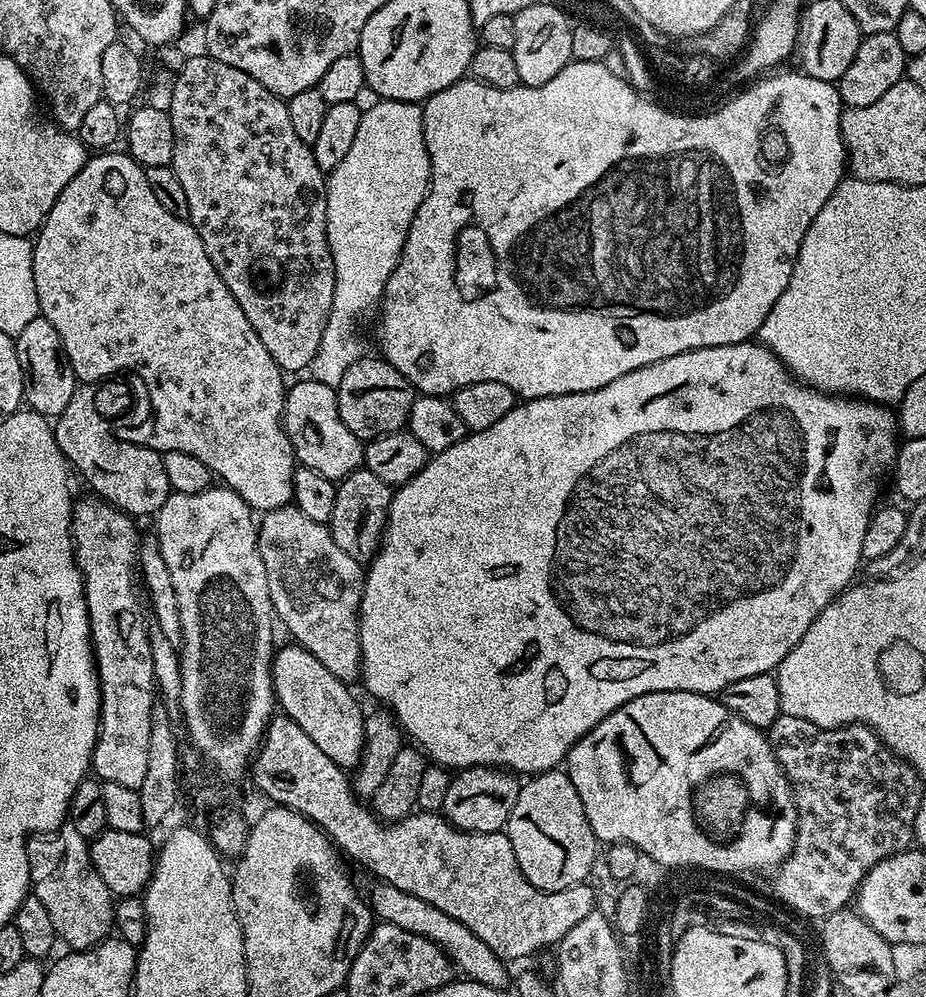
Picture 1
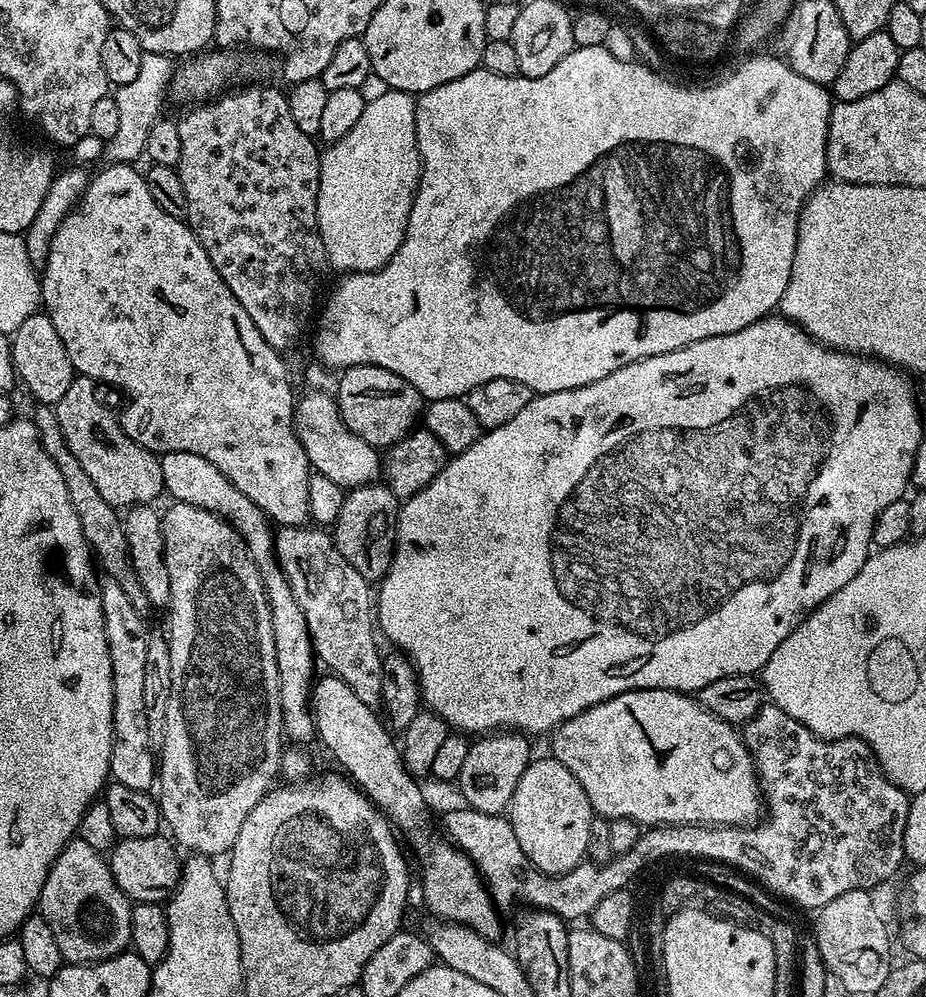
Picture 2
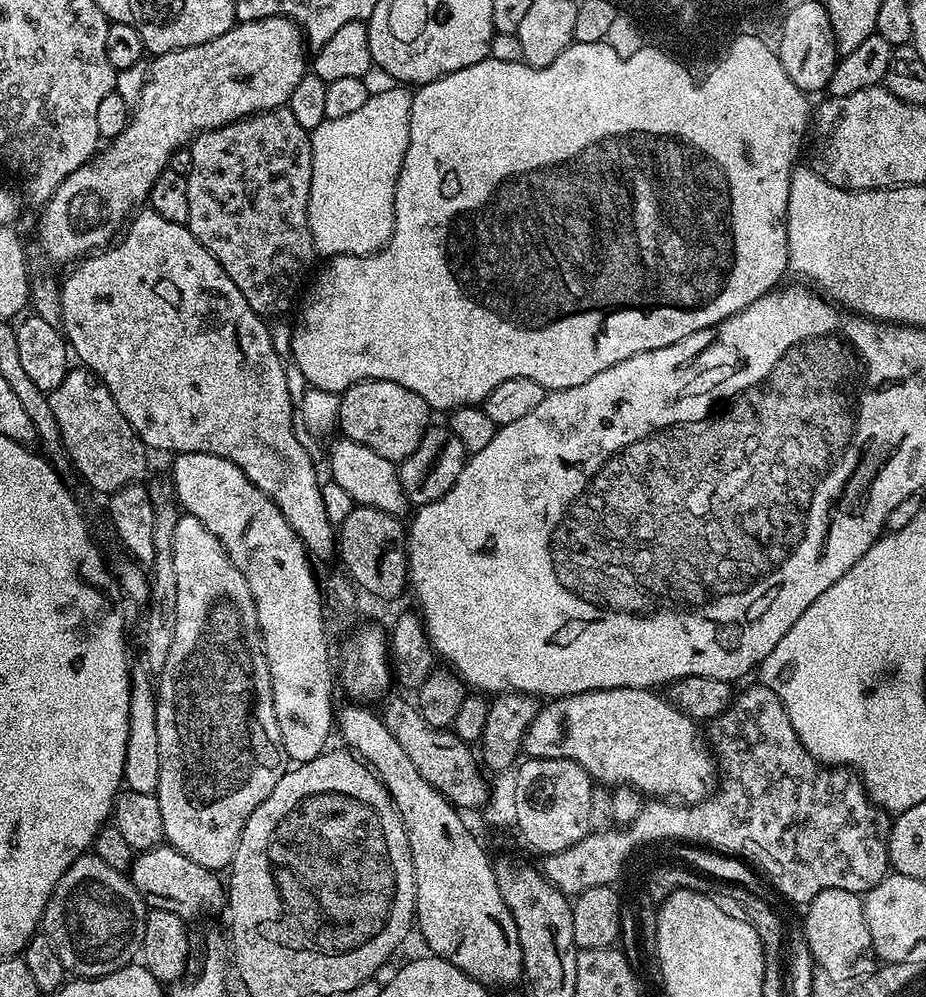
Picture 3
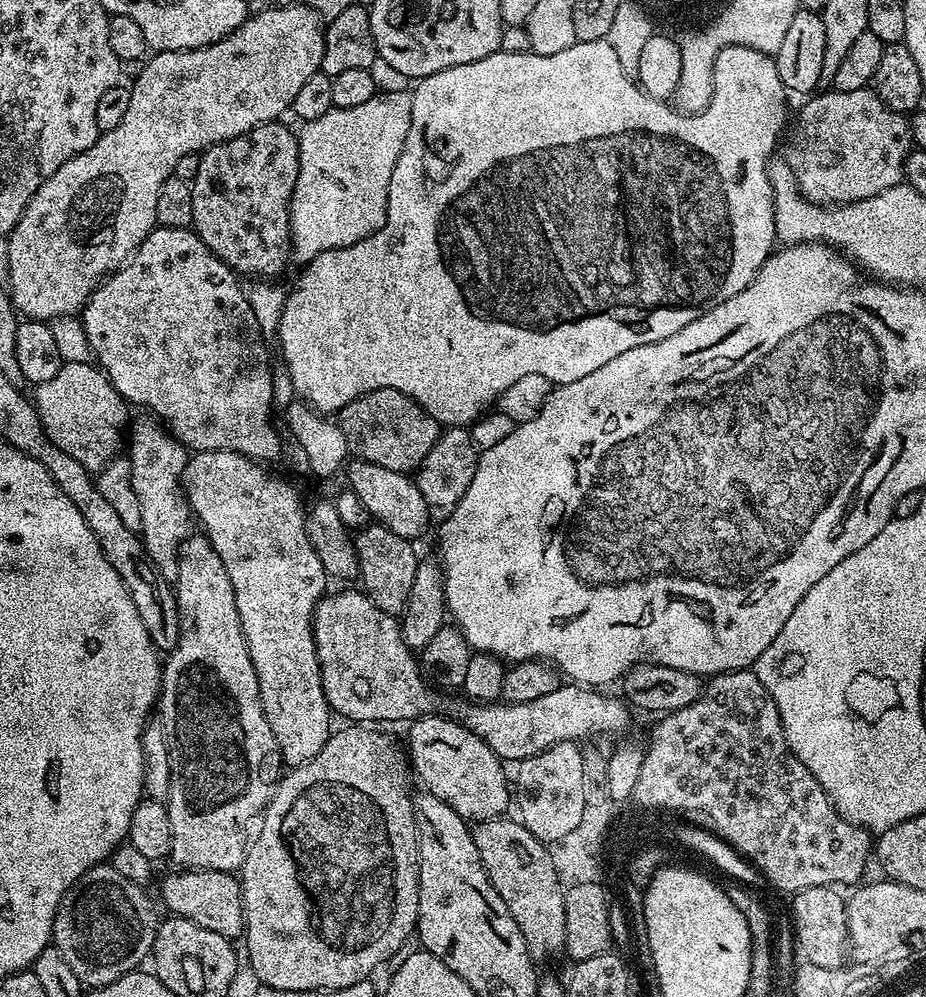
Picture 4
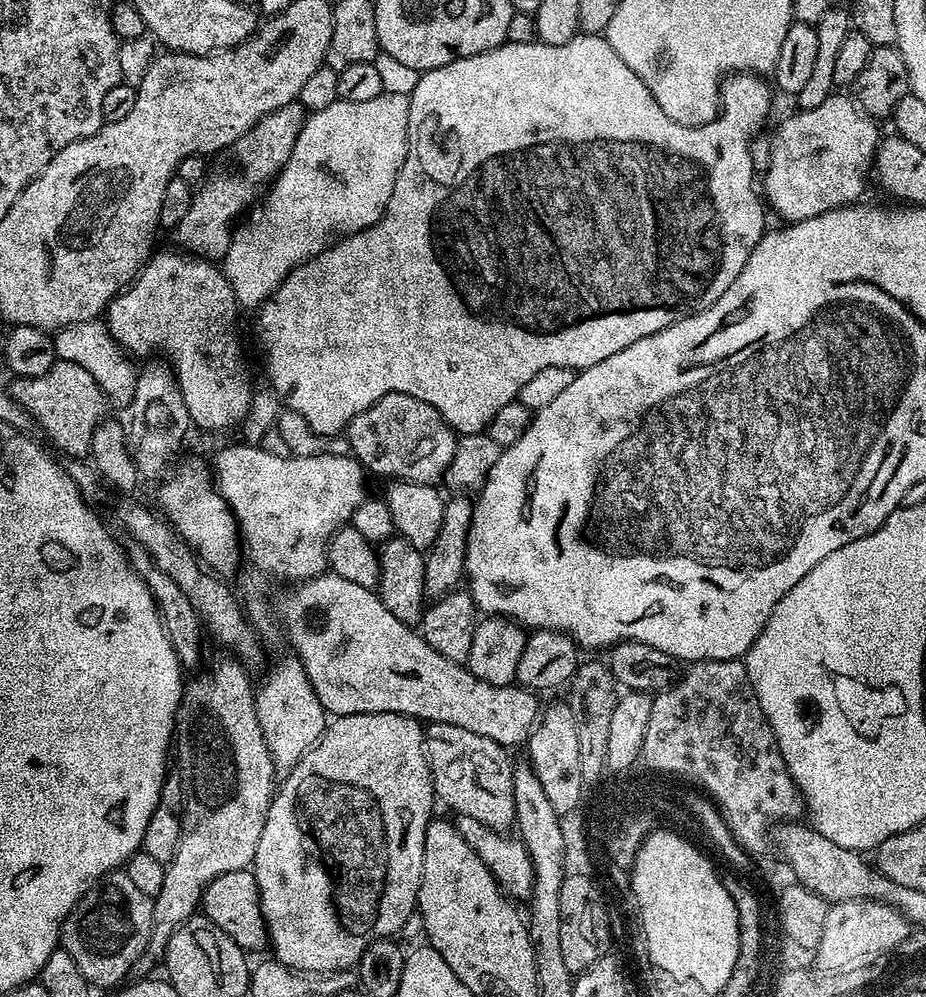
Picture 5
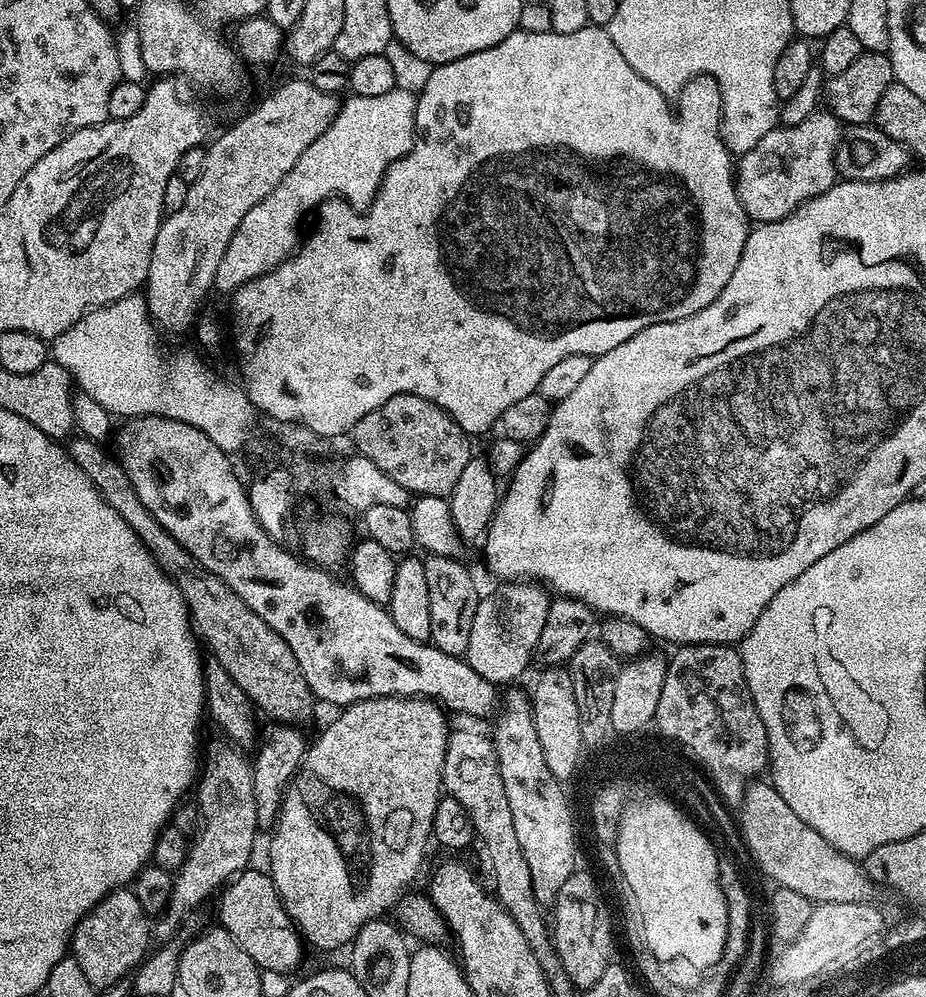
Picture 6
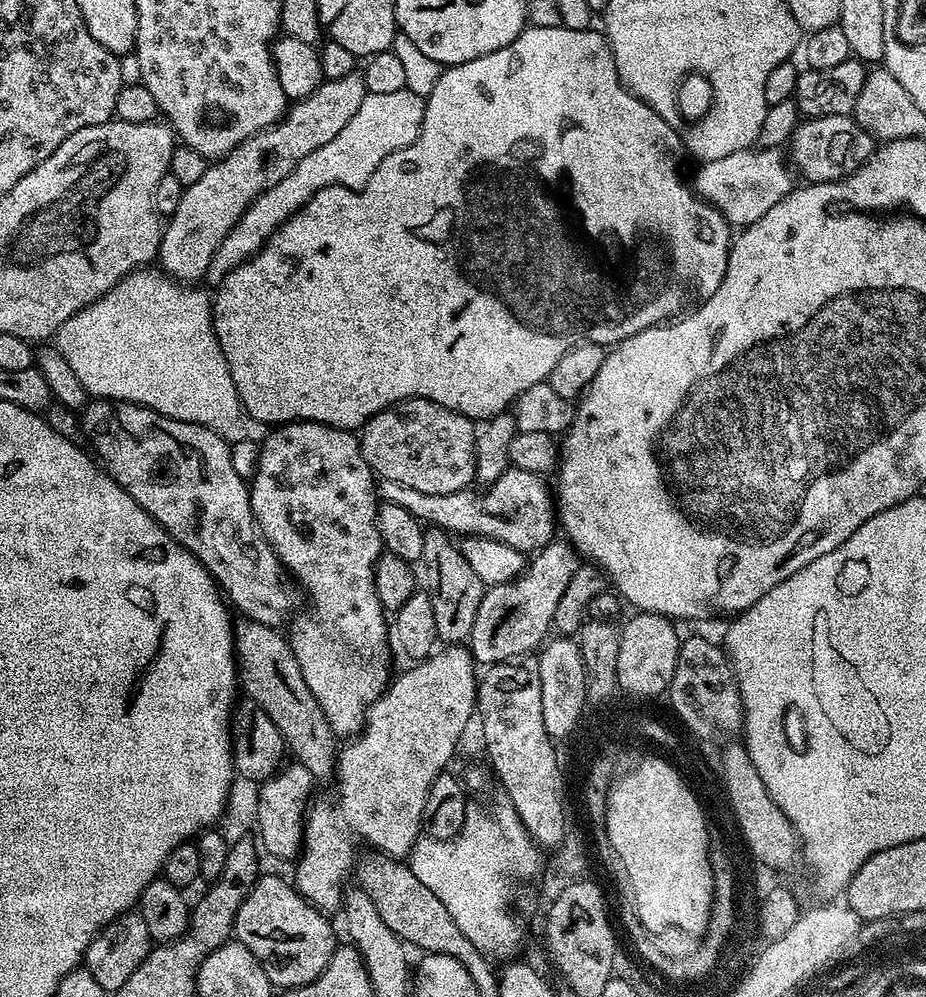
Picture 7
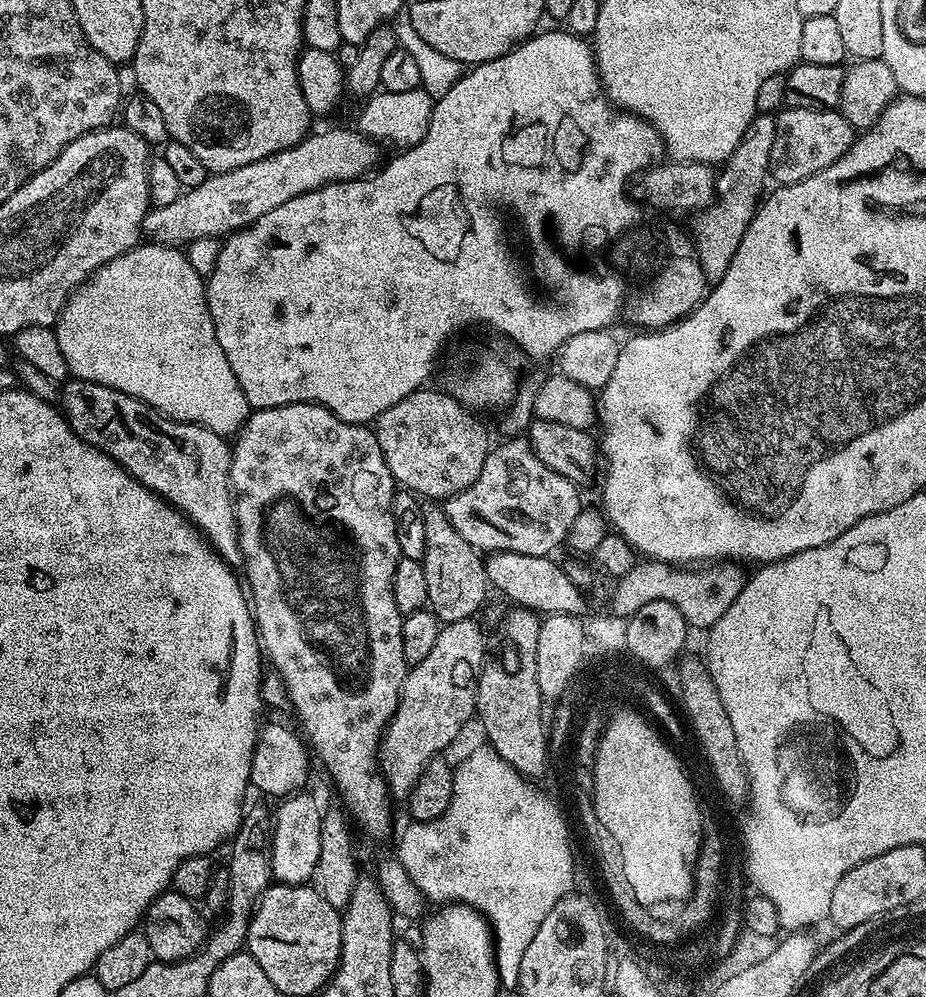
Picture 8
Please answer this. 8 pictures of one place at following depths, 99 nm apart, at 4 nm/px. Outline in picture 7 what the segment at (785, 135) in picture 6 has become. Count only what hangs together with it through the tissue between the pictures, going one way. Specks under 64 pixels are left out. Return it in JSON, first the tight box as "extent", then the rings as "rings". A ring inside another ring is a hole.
{"extent":[695,146,794,225],"rings":[[[753,146],[738,150],[734,154],[726,154],[726,158],[705,160],[696,172],[695,187],[699,195],[723,212],[729,225],[753,224],[774,206],[778,206],[778,202],[782,202],[782,198],[789,196],[793,190],[794,172],[785,153],[784,156],[782,153],[780,148]]]}

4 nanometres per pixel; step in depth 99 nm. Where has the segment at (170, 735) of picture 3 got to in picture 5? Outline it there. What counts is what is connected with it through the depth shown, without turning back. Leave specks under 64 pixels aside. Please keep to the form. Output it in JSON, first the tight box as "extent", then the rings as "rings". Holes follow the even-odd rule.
{"extent":[129,654,278,981],"rings":[[[220,654],[212,665],[209,663],[199,674],[187,681],[180,705],[176,711],[176,731],[174,733],[174,772],[182,782],[184,806],[180,809],[180,841],[178,854],[164,870],[162,890],[152,902],[152,933],[146,950],[130,966],[129,981],[147,980],[155,968],[161,967],[164,951],[180,925],[197,915],[204,899],[204,891],[214,878],[230,874],[234,870],[248,868],[258,850],[258,838],[262,838],[262,826],[266,822],[268,808],[278,788],[278,777],[262,726],[258,726],[254,680],[248,677],[249,669],[228,654]]]}

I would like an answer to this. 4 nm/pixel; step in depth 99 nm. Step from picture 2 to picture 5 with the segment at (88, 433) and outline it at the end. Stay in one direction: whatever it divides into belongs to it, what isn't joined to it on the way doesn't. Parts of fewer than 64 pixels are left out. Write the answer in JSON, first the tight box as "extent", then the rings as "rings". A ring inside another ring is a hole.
{"extent":[11,359,110,458],"rings":[[[56,359],[46,374],[38,374],[38,378],[18,376],[11,382],[14,399],[27,410],[33,425],[52,439],[58,451],[65,452],[63,455],[68,458],[84,458],[91,453],[94,430],[104,423],[104,411],[110,408],[110,401],[82,366]]]}

